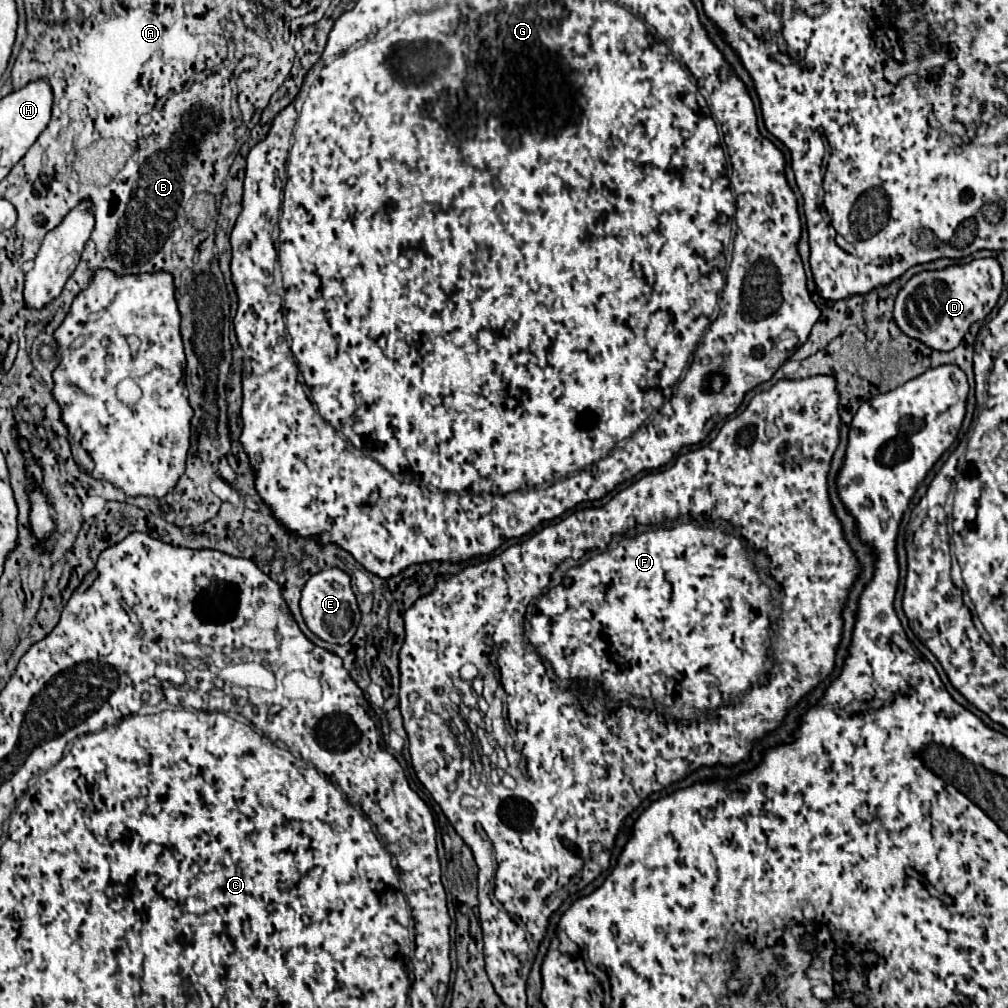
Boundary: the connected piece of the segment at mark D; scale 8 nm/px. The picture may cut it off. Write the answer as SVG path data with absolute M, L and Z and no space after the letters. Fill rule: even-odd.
M995 258L953 264L943 270L923 270L915 274L895 298L895 322L911 338L925 342L933 350L953 350L977 320L983 320L999 300L1003 290L1003 270Z

